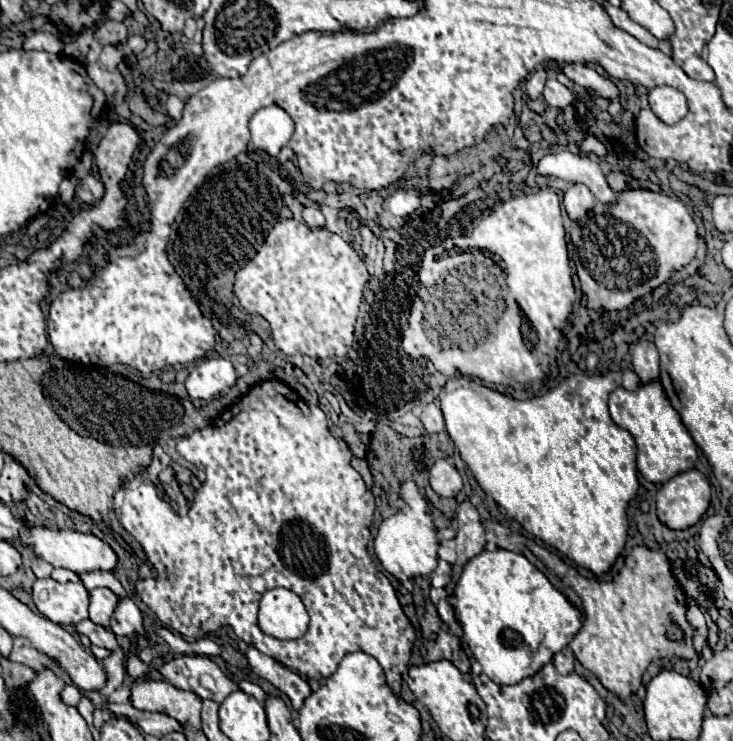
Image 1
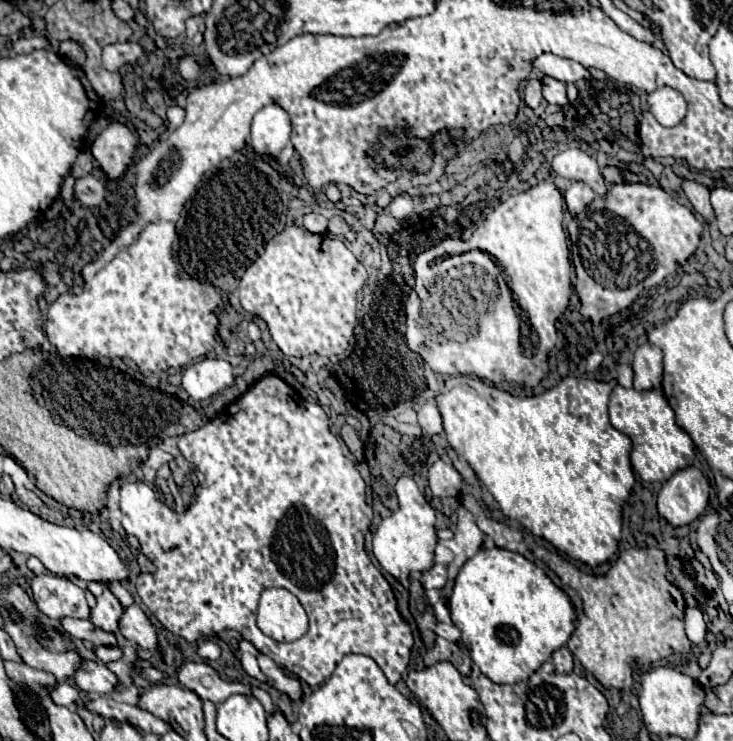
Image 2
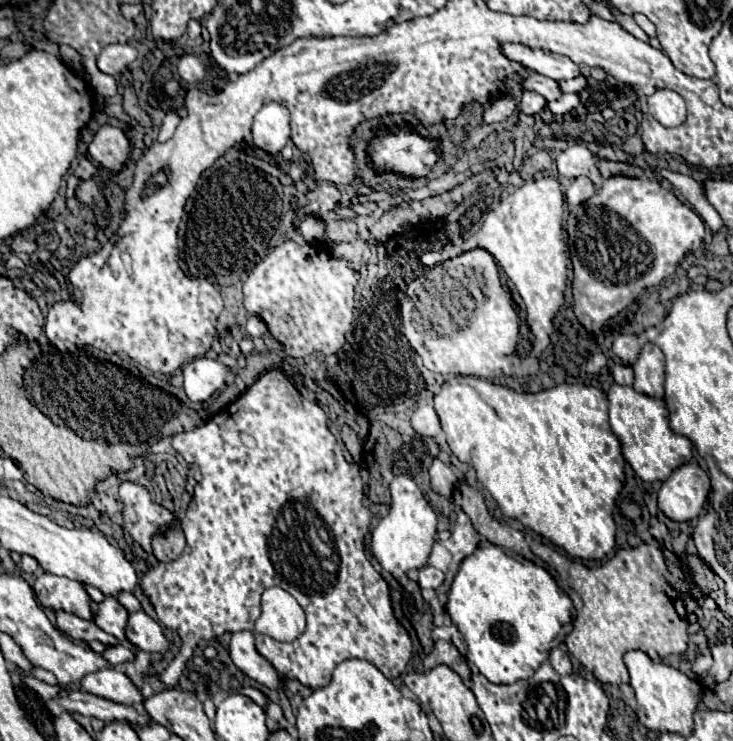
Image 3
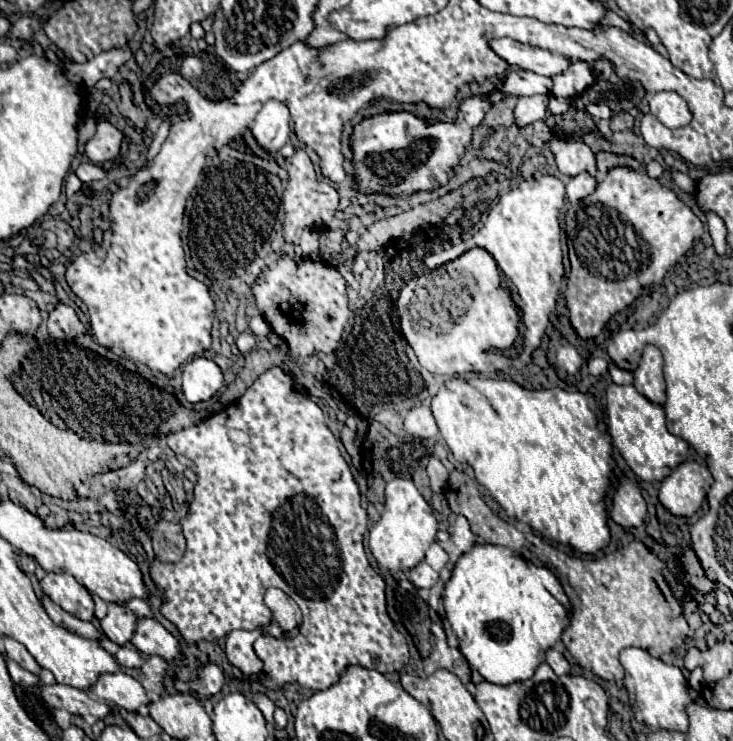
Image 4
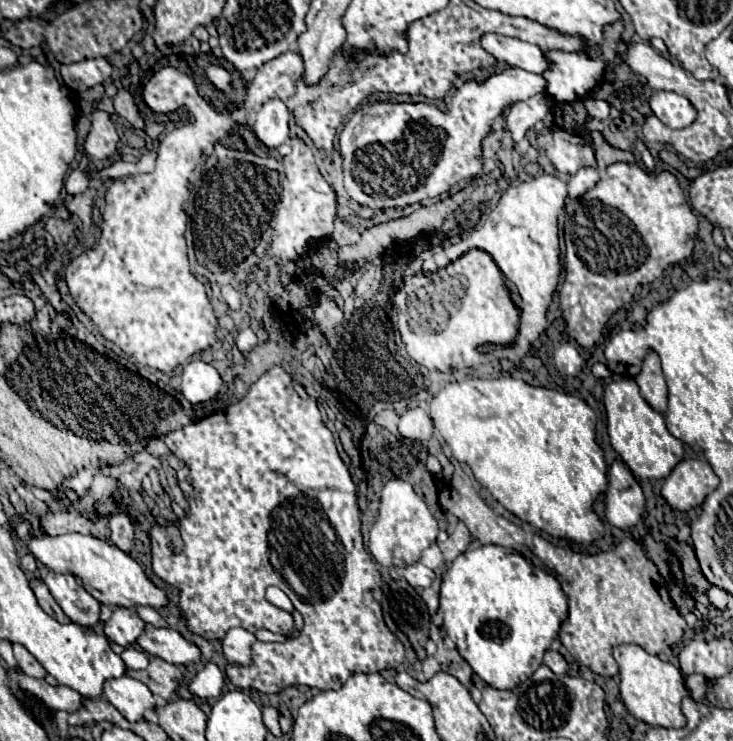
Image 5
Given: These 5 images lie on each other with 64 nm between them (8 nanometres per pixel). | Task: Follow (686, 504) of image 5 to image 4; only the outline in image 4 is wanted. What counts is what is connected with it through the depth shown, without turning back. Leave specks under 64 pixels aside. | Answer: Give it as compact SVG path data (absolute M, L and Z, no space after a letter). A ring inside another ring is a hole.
M682 462L662 480L660 504L674 516L694 516L712 486L712 474L698 462Z

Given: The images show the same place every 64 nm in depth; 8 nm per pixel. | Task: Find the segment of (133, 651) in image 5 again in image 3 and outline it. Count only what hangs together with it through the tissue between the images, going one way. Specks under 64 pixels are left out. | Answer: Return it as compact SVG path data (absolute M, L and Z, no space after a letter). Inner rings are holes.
M122 644L106 648L106 650L102 652L102 656L104 656L104 660L108 660L112 666L122 664L122 662L128 662L128 660L134 658L134 654L130 652L130 648L126 648L126 646L122 646Z

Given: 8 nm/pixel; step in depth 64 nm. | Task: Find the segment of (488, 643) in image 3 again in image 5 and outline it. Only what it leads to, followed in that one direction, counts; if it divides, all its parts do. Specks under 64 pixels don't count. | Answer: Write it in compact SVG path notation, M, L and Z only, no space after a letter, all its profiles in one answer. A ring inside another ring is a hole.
M490 544L466 550L450 564L446 576L442 576L440 610L444 612L448 636L454 640L460 656L486 684L506 690L524 682L542 664L544 652L558 638L560 624L568 616L568 598L552 574L532 566L518 552Z

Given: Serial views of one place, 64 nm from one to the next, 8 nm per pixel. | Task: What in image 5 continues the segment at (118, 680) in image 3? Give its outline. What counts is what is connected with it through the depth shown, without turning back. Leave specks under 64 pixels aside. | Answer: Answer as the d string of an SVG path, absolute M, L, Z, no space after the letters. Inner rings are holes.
M126 674L116 680L108 680L108 684L104 684L102 698L112 702L130 722L140 720L144 710L156 706L154 696L148 690L148 686L140 684L138 680L132 680Z

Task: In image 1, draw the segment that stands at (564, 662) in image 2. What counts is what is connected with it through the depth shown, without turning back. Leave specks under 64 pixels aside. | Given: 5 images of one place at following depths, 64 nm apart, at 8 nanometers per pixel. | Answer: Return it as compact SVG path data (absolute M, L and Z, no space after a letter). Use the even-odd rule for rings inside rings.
M570 648L560 650L560 652L554 656L554 666L556 666L556 670L558 670L562 676L570 674L570 672L574 670L574 654L572 654L572 650L570 650Z

